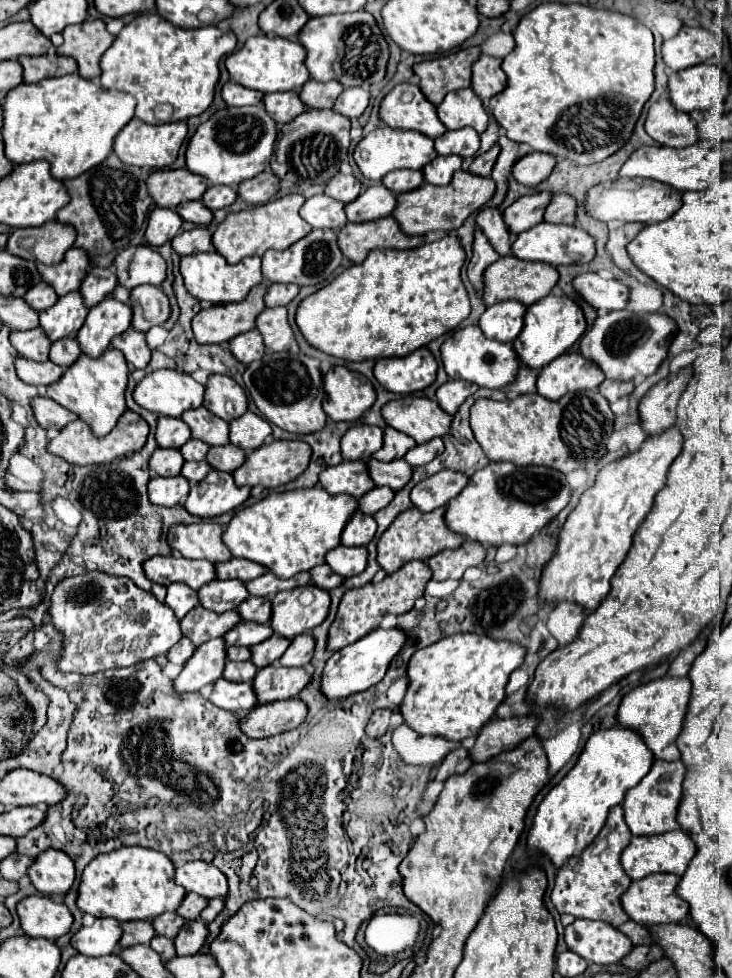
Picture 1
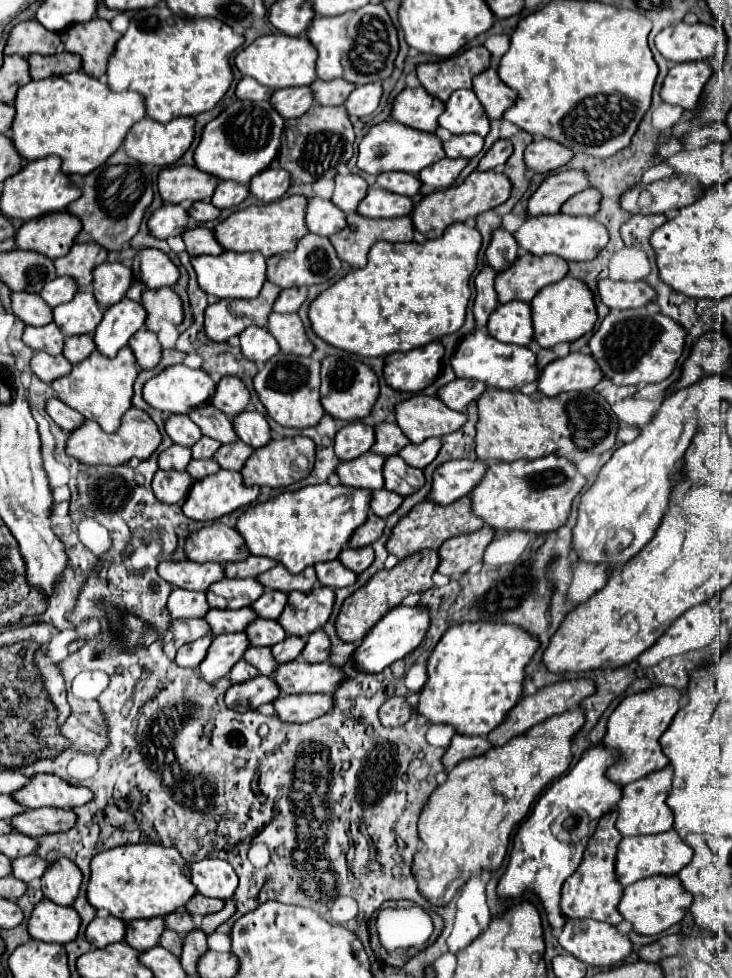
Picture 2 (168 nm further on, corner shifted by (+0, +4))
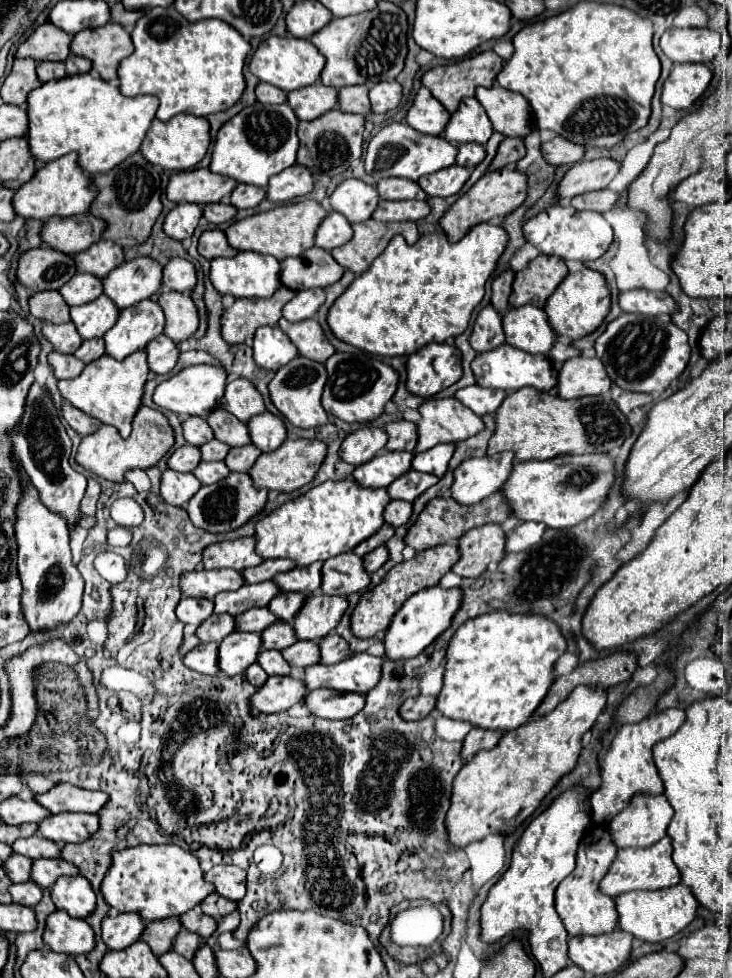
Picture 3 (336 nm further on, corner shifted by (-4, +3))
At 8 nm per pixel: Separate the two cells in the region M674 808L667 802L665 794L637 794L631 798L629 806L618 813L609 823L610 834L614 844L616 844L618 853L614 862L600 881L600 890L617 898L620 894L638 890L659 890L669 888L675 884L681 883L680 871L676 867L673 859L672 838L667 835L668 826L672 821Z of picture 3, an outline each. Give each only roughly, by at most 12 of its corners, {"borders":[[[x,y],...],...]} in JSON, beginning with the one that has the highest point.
{"borders":[[[637,794],[609,823],[617,848],[667,835],[665,794]],[[672,838],[619,848],[600,881],[617,898],[681,883]]]}

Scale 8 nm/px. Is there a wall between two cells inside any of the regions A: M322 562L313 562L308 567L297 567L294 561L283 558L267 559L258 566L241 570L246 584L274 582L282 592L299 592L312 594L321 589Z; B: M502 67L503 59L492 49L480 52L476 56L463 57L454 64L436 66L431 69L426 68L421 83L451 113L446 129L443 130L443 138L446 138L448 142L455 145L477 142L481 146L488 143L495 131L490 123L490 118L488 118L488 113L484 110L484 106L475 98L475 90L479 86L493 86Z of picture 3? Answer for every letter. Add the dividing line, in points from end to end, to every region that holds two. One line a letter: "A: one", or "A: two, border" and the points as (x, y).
A: two, border (296, 567), (294, 566), (286, 571), (276, 573), (271, 578), (271, 581)
B: two, border (474, 97), (464, 97), (451, 113)

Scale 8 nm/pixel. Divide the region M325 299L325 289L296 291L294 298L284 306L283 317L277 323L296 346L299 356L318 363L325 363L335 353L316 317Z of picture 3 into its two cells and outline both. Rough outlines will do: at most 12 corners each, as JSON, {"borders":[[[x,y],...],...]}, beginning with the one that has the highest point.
{"borders":[[[325,289],[296,291],[284,306],[288,322],[313,318]],[[316,316],[280,317],[277,326],[299,356],[325,363],[335,353]]]}

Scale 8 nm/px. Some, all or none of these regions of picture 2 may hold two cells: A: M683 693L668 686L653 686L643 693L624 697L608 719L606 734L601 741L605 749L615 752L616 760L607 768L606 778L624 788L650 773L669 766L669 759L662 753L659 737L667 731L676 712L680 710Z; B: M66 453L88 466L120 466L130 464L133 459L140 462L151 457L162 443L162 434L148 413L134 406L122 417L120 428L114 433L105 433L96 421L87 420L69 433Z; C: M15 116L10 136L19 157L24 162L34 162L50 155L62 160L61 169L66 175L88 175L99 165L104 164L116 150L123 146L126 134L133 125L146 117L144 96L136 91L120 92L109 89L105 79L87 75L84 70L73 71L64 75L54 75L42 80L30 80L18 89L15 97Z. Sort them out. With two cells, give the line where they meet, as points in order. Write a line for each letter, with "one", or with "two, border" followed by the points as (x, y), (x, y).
A: one
B: one
C: one

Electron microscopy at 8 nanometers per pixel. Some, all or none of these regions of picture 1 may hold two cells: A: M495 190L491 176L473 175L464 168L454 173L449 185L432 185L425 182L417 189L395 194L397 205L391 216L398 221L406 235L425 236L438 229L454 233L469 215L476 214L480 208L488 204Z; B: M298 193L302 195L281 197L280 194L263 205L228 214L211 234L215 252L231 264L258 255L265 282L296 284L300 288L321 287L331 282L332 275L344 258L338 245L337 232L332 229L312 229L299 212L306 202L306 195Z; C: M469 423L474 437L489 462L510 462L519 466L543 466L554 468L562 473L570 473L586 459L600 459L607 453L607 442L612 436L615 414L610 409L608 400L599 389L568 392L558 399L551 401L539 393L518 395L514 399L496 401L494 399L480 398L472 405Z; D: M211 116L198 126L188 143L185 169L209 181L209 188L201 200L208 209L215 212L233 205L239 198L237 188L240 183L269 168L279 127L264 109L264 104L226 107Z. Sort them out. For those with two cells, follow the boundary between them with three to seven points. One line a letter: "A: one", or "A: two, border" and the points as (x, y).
A: one
B: two, border (313, 230), (310, 230), (284, 249), (269, 248), (261, 258)
C: one
D: two, border (209, 184), (223, 184), (236, 189)

